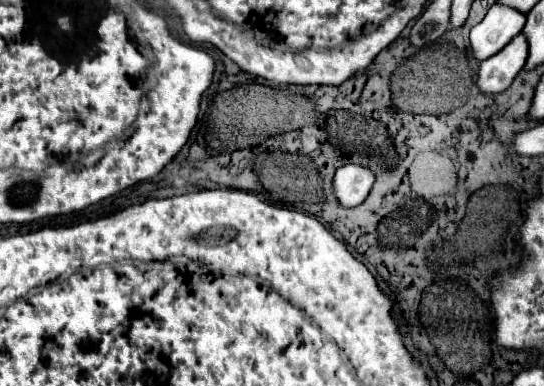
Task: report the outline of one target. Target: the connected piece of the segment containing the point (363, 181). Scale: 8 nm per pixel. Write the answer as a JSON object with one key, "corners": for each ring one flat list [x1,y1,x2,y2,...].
{"corners":[[343,165,333,175,333,193,339,205,357,207,373,187,373,173,359,165]]}

